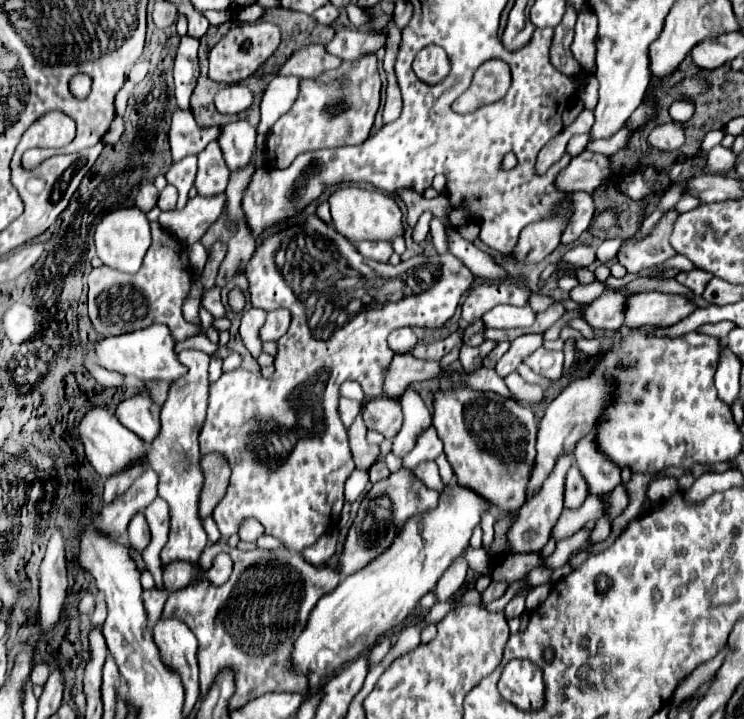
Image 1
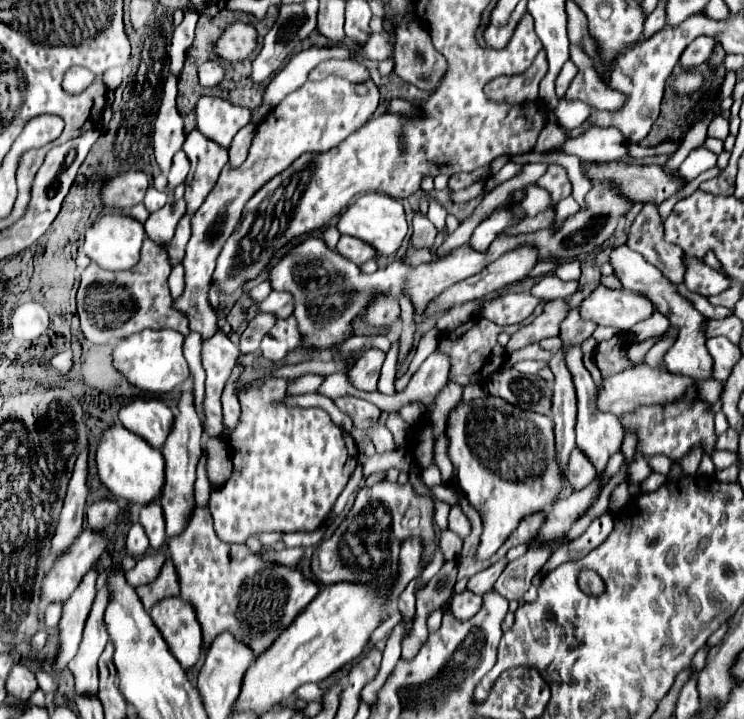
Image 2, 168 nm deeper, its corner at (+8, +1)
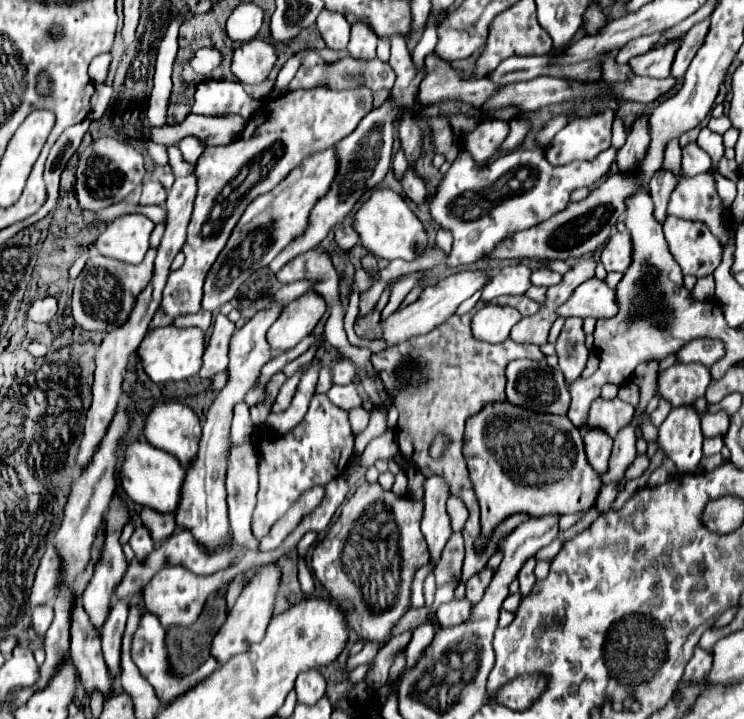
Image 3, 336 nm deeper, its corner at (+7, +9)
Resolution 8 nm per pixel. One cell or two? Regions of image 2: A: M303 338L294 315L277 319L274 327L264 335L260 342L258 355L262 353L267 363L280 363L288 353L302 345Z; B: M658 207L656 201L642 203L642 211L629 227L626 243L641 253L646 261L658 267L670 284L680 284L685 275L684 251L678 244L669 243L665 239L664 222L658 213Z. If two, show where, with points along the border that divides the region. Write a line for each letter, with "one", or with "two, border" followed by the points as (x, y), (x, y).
A: one
B: one

